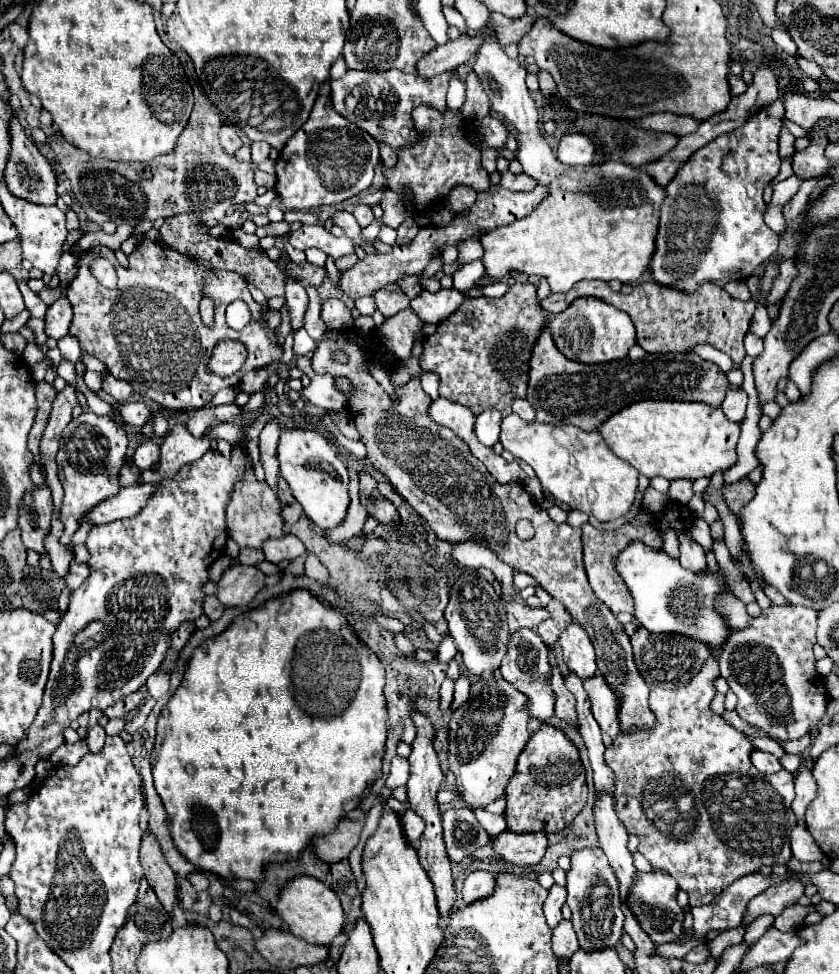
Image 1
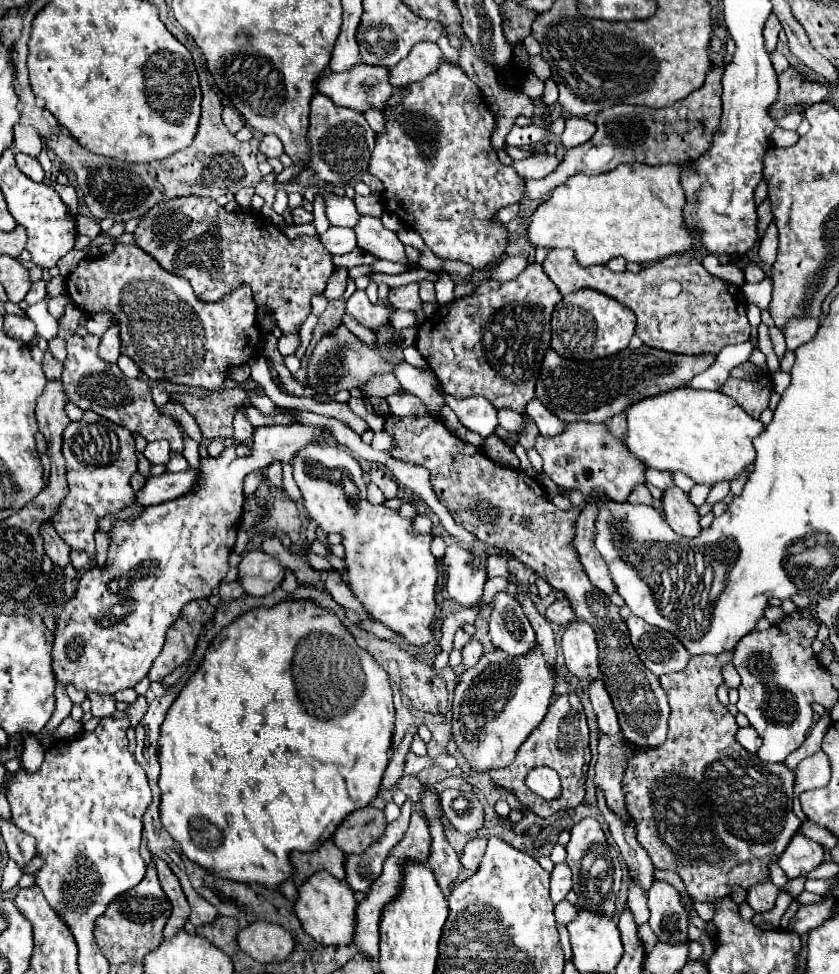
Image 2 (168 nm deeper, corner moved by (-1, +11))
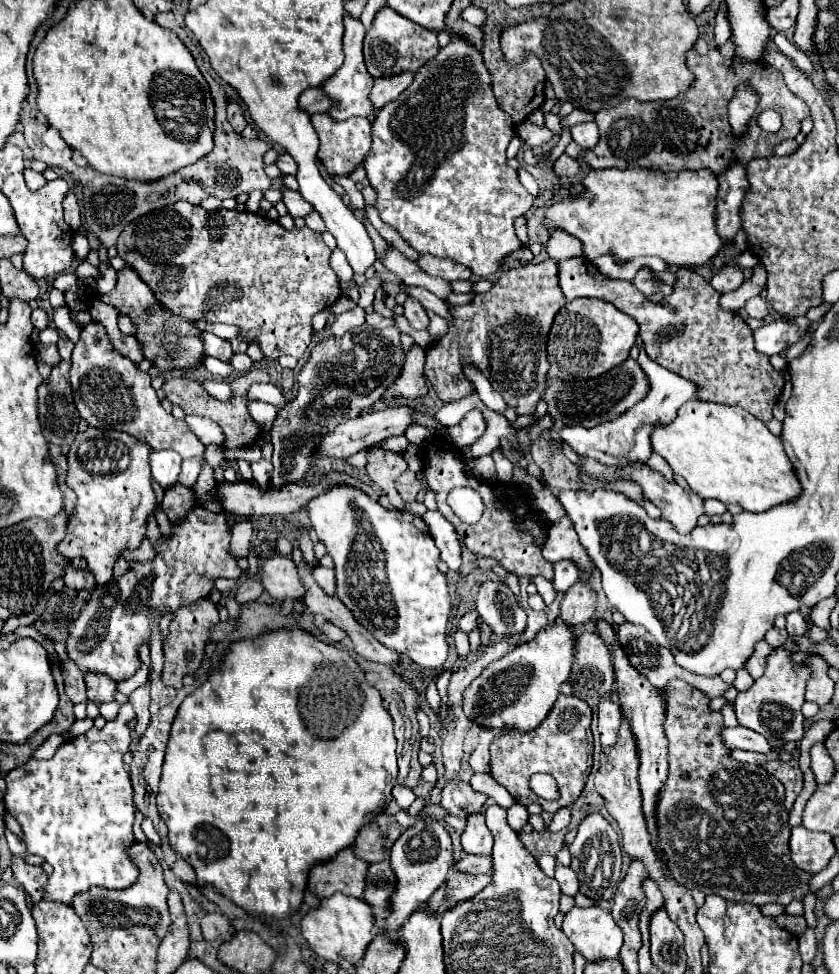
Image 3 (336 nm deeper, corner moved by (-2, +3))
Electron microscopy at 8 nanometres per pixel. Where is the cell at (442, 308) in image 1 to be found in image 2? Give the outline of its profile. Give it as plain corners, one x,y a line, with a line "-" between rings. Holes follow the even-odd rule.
521,256
503,258
499,264
489,268
489,278
497,282
507,282
507,280
513,280
525,266
527,266
527,260

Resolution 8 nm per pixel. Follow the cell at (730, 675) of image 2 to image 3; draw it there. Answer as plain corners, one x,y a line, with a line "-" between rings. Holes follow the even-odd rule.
740,670
740,672
736,674
736,680
734,680
734,688
736,688
736,690
748,690
752,684
754,684
754,680
752,680
752,676
748,674
748,670

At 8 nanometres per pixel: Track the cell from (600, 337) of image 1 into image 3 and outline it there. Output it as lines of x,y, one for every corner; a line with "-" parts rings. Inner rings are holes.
594,298
572,300
558,310
548,334
546,346
550,362
548,376
564,382
598,378
600,374
612,370
614,366
622,364
628,358
636,334
638,334
636,320
620,312
616,306

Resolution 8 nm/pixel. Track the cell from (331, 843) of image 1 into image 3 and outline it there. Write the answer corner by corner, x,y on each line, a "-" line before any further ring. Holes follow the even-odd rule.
378,814
368,826
364,826
356,838
354,852
366,862
380,862
390,858
390,848
402,834
400,824
390,814

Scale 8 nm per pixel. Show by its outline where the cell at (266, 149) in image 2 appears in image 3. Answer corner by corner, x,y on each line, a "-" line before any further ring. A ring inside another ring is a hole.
280,154
280,158
276,160
276,166
280,168
282,174
296,176
296,172
298,172
298,164
296,164
296,160
290,154

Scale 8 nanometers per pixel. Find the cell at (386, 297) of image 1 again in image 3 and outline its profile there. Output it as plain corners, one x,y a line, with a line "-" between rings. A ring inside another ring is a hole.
408,298
406,302
404,302
404,316
406,316
406,320
408,320
408,324
414,328
414,330
426,330
428,328
428,314
426,314
426,310
424,310
424,306
418,302
418,300
414,300
414,298

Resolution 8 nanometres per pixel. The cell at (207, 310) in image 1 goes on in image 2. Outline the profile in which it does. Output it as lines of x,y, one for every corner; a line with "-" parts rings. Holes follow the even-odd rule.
199,196
175,198
153,206
135,230
135,244
153,258
157,258
157,262
165,270
171,270
187,278
197,298
201,300
215,302
217,298
223,298
223,294
229,294
241,284
251,286
257,306
267,308
275,316
279,328
283,330
283,336
279,338
281,356
291,356
297,350
299,326
311,312
309,300
313,294
321,294
325,290
325,284
335,270
331,254
325,252
319,238
299,236
295,240
287,240
283,232
277,226
273,226
261,212
225,212
225,208
219,208
215,200

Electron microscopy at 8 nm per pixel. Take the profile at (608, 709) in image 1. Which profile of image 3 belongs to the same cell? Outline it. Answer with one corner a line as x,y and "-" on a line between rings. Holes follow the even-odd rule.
602,700
598,706
598,732
602,746
614,746
618,740
618,728
622,722
620,706
612,700

